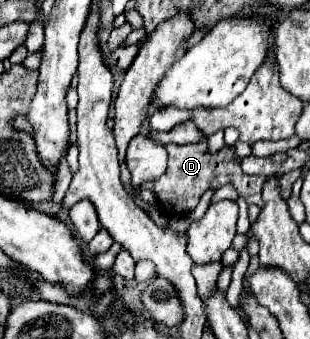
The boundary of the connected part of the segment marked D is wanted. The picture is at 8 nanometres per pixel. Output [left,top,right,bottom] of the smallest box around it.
[141,138,265,216]

